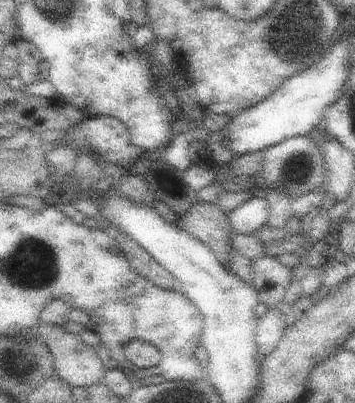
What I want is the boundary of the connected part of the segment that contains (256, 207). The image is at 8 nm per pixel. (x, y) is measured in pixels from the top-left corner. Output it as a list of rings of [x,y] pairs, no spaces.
[[[253,193],[249,197],[249,201],[245,201],[241,207],[237,207],[235,211],[227,213],[229,223],[233,227],[233,233],[239,235],[255,235],[269,219],[269,203],[263,195]]]

